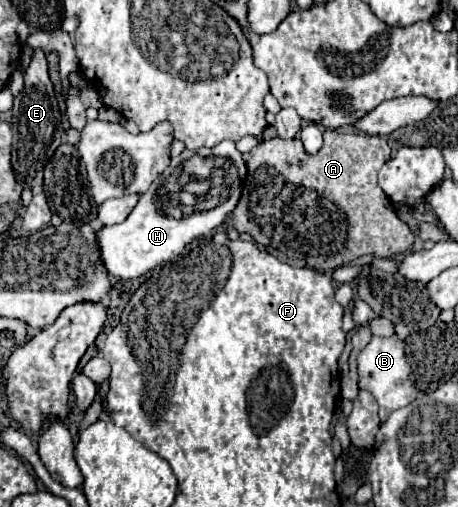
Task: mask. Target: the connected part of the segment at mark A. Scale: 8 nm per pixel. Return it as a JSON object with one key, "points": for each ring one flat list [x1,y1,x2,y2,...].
{"points":[[327,129,323,133,325,143,315,157,309,157,303,151,303,145,297,137,263,139,259,145,255,145,249,153,243,155,249,173,245,179,245,189,239,199,239,205,233,211,233,227,239,233,249,233,259,245,269,245,277,251,285,251,291,259,303,259,307,267,319,273,347,265,353,261,353,257,369,253,377,257,395,257,411,249,411,229,395,215,393,203,377,185,377,173,381,165,391,157,391,149,383,137,367,137,369,135]]}

